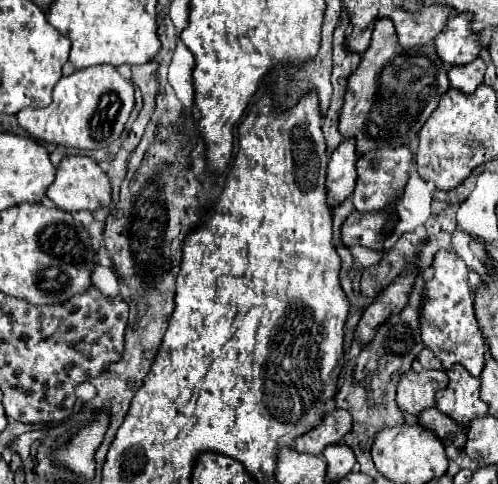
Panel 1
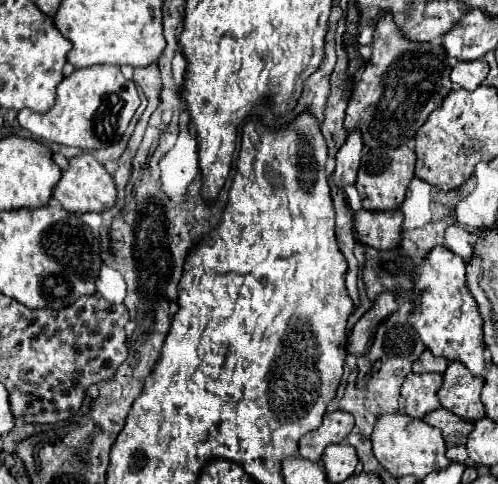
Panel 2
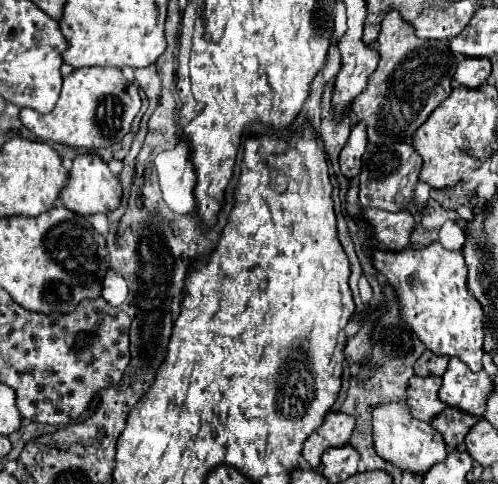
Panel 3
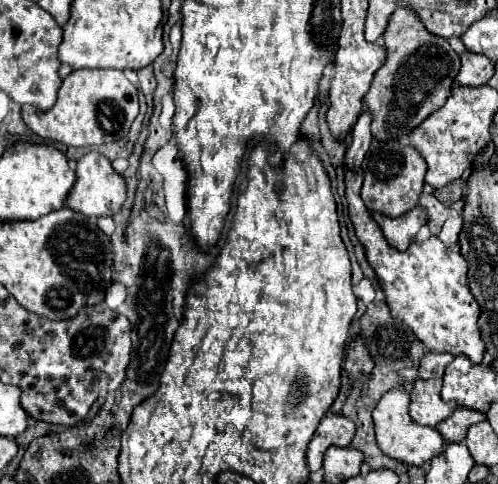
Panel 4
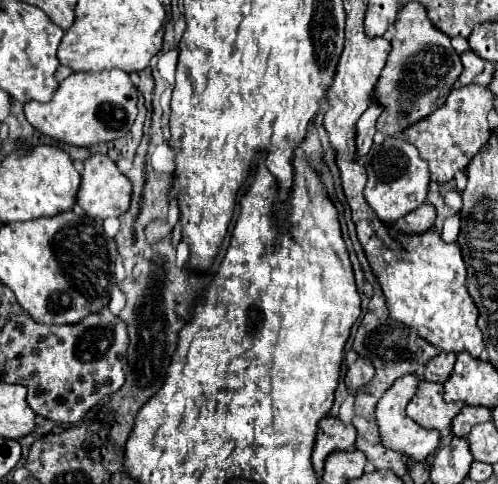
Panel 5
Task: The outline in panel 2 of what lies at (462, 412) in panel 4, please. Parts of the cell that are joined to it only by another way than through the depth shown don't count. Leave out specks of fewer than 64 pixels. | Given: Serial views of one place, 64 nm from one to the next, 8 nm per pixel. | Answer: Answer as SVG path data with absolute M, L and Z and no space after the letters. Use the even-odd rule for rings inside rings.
M444 408L428 412L428 416L424 416L422 420L442 432L446 446L462 446L462 444L466 444L466 438L472 432L472 422L464 422L458 416L452 416Z

